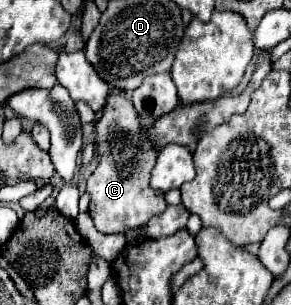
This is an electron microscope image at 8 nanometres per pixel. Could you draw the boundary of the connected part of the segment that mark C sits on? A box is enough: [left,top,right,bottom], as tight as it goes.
[87,90,167,234]

